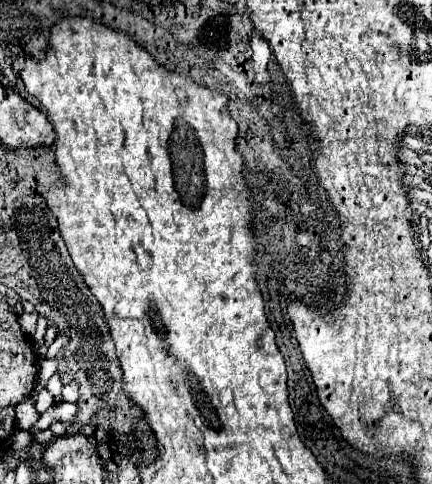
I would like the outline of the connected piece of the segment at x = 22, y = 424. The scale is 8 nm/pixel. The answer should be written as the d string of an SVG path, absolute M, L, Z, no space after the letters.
M26 396L20 404L16 404L16 420L18 420L18 428L20 430L28 430L36 420L40 418L40 414L34 408L34 396Z

